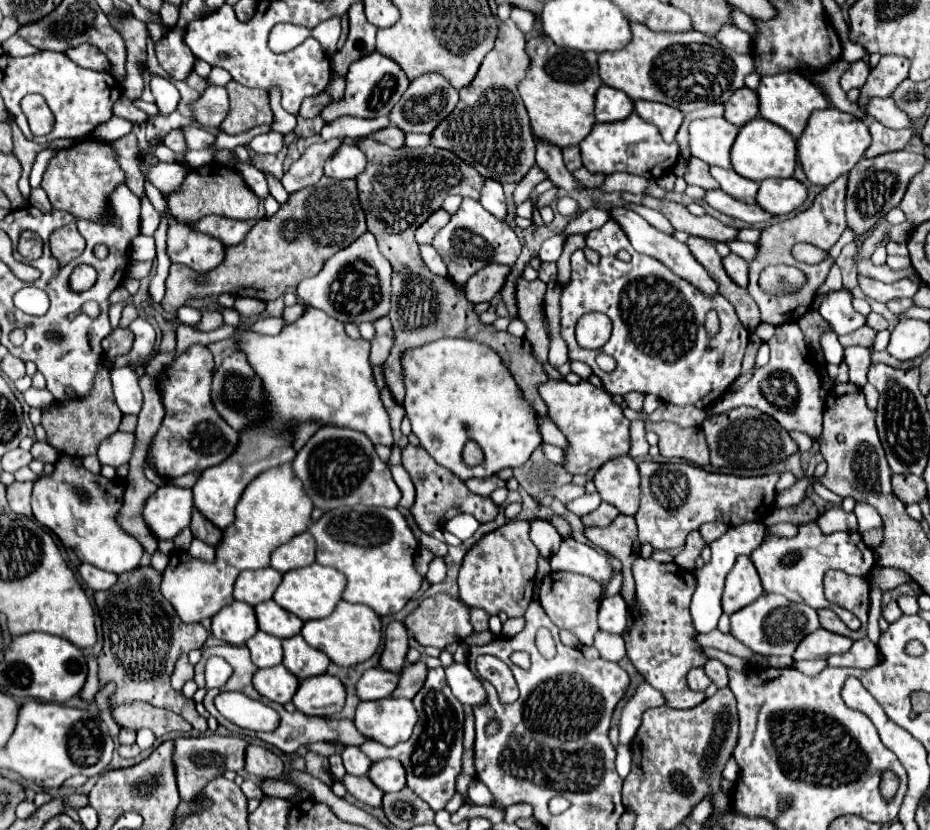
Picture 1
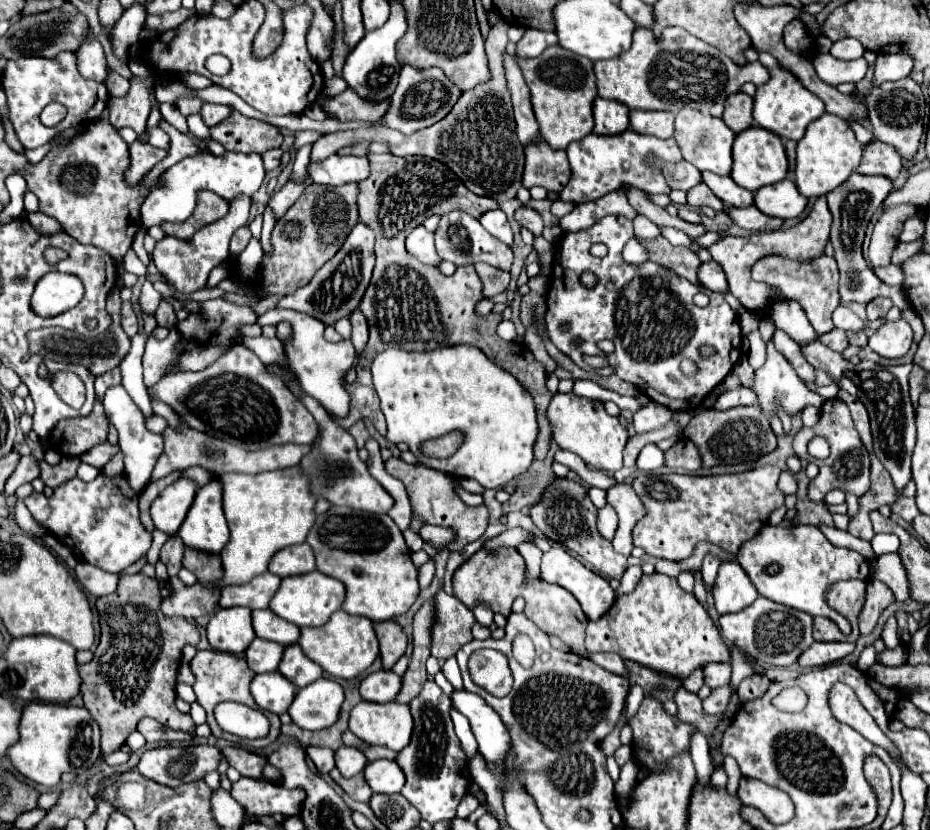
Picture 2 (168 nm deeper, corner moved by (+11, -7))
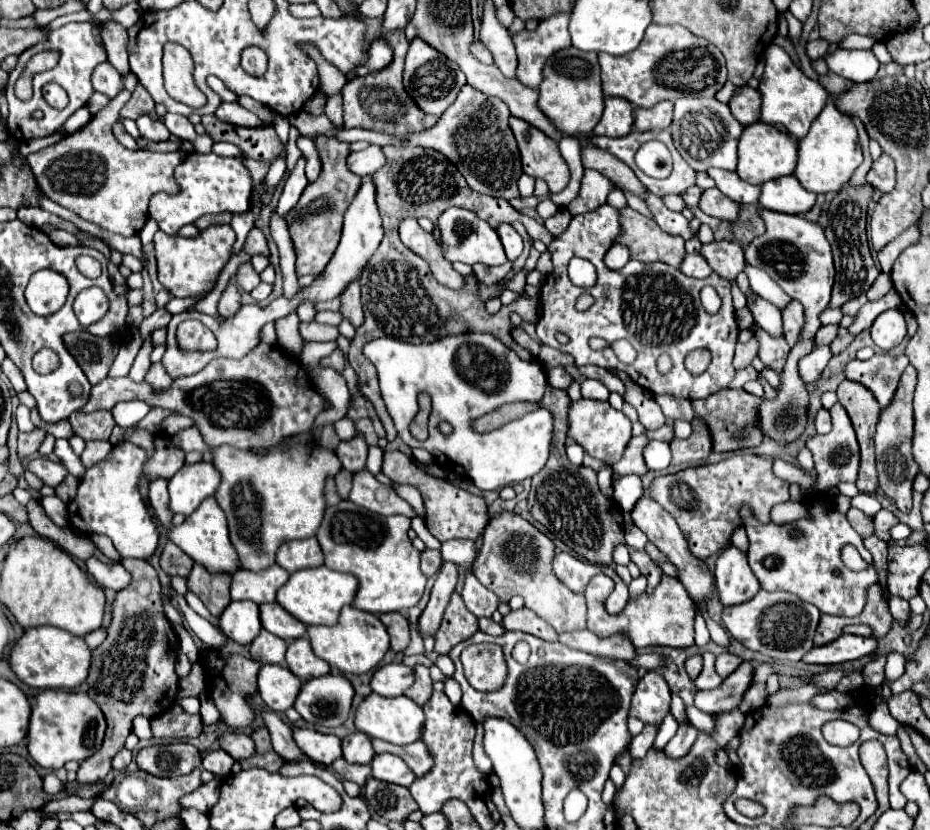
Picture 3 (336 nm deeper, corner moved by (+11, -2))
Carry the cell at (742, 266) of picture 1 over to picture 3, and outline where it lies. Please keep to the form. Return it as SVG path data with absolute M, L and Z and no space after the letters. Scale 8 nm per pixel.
M699 253L697 255L685 255L679 271L689 275L689 277L697 277L697 279L705 279L705 277L709 277L713 273L711 267L705 263L705 259L701 259Z

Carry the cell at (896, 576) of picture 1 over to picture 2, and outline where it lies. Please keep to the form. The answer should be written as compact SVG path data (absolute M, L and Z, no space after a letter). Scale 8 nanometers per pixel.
M883 554L877 560L871 562L871 576L881 580L889 590L893 592L897 602L903 602L909 598L907 588L907 574L897 554Z

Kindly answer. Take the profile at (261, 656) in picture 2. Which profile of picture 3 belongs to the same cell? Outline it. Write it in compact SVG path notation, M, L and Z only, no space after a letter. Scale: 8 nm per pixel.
M261 631L257 635L257 639L251 643L251 659L265 665L265 663L277 663L277 665L285 665L285 651L287 651L287 641L283 641L281 637L269 633L269 631Z

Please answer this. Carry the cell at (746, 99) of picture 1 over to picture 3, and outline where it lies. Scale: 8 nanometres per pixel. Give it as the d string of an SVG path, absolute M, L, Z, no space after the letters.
M749 85L737 87L729 101L729 107L741 125L751 125L761 117L761 93Z

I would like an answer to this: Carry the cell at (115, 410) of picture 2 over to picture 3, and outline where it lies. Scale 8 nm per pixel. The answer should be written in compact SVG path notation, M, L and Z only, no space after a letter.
M121 401L121 403L117 403L113 407L111 413L113 413L117 425L127 429L127 427L137 425L149 411L151 411L151 407L147 403L141 403L141 401Z

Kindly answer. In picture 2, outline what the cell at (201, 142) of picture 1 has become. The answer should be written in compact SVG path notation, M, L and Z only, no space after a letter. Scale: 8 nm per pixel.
M153 128L153 130L149 132L149 144L159 146L159 148L163 148L163 150L169 150L171 140L169 140L169 136L167 136L161 128Z

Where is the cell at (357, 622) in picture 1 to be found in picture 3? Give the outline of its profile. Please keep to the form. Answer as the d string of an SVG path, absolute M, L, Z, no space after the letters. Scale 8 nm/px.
M353 605L343 607L337 625L333 627L311 625L307 627L307 635L311 639L313 651L331 667L337 667L341 673L361 675L361 673L371 671L381 663L383 655L389 649L389 633L385 625L379 621L379 617L373 613L365 613Z

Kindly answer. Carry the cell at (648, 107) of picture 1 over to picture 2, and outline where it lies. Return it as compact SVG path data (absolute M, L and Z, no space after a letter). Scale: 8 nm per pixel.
M631 110L629 126L639 134L651 134L655 138L671 138L673 136L673 112L645 112Z

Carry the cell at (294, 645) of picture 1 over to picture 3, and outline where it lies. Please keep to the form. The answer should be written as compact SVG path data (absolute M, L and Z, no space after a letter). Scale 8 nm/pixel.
M299 637L295 641L291 641L291 645L287 647L285 653L285 661L287 667L291 669L291 673L295 673L301 681L309 681L313 677L323 677L331 671L329 663L325 663L323 659L319 659L307 637Z

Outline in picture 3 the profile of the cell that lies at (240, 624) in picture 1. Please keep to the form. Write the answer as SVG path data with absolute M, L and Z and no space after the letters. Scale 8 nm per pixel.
M231 601L219 621L221 631L241 645L251 643L261 631L259 605L253 601Z

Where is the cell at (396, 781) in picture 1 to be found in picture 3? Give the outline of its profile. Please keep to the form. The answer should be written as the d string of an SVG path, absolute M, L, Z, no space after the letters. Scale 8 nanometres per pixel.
M381 753L381 755L375 755L373 763L373 777L375 779L381 779L385 783L395 783L395 785L403 785L403 787L409 787L415 779L415 773L409 771L409 765L397 757L397 755L391 755L391 753Z

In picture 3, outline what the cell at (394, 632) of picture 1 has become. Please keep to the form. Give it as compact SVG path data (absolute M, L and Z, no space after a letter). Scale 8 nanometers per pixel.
M383 613L379 615L383 625L387 627L391 635L391 649L393 651L405 651L409 645L409 621L401 613Z

